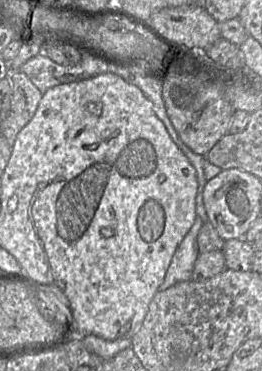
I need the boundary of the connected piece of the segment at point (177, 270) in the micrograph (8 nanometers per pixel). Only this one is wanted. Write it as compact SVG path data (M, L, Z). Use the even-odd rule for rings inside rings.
M197 217L176 248L158 291L164 291L178 282L191 280L194 263L199 254L197 236L203 224L204 222Z

